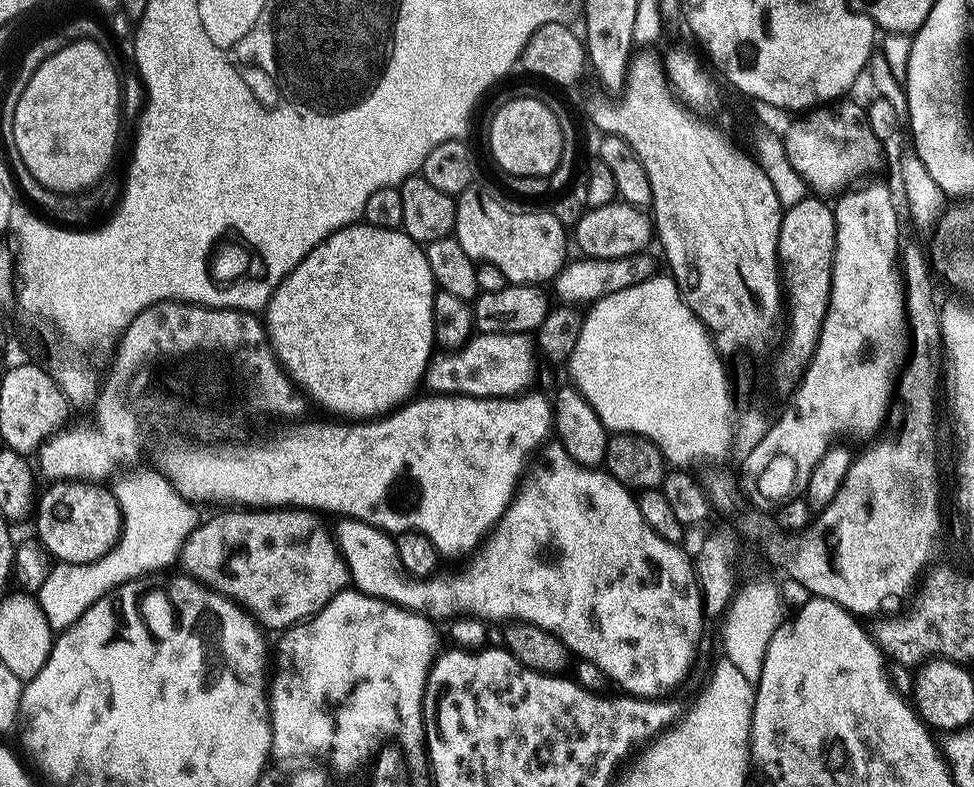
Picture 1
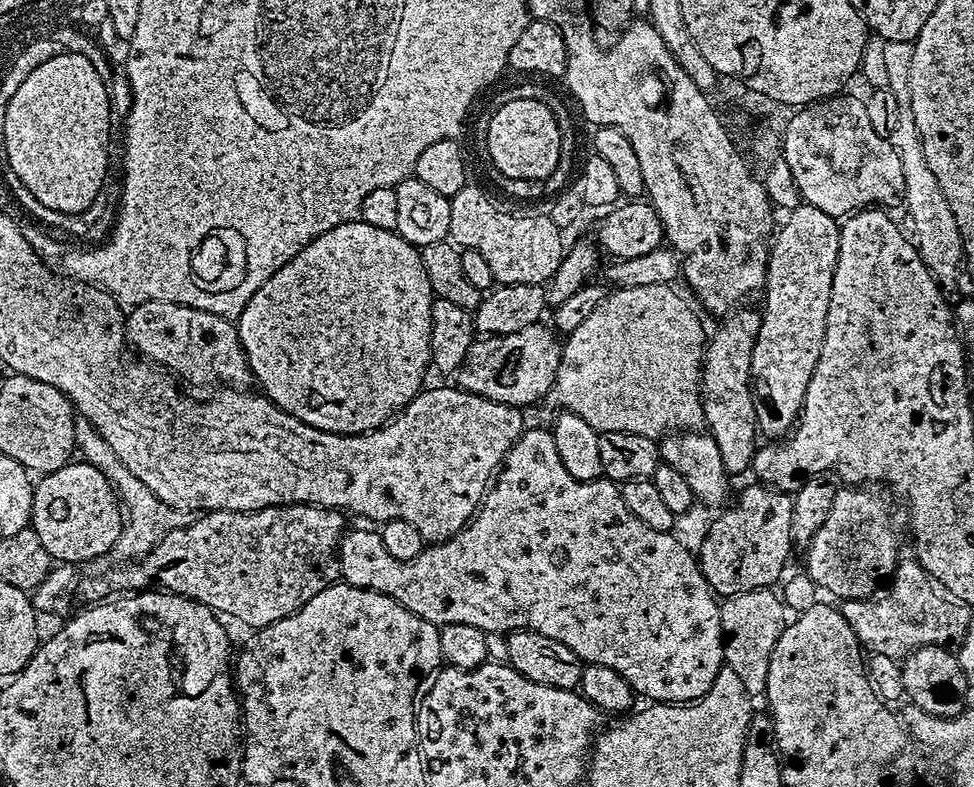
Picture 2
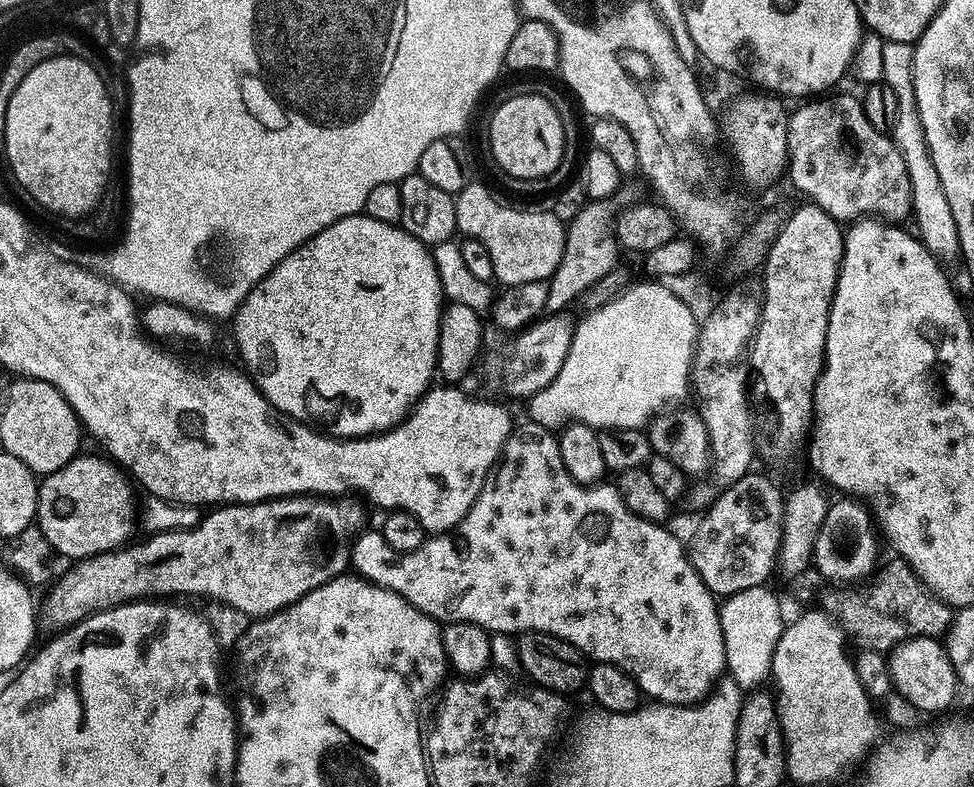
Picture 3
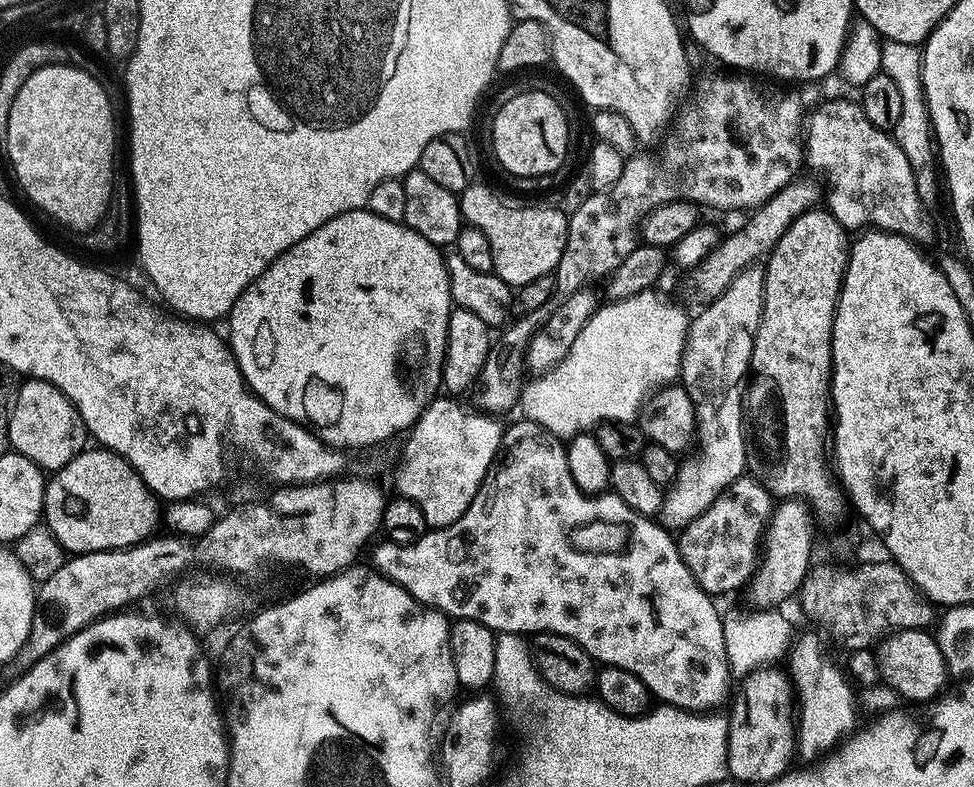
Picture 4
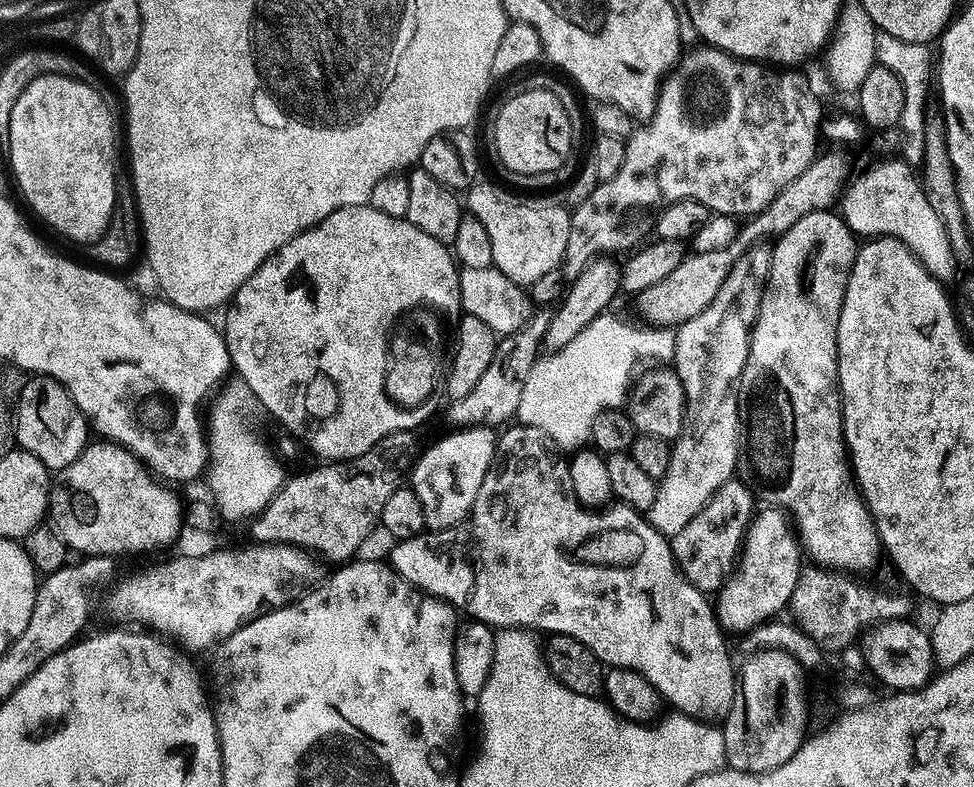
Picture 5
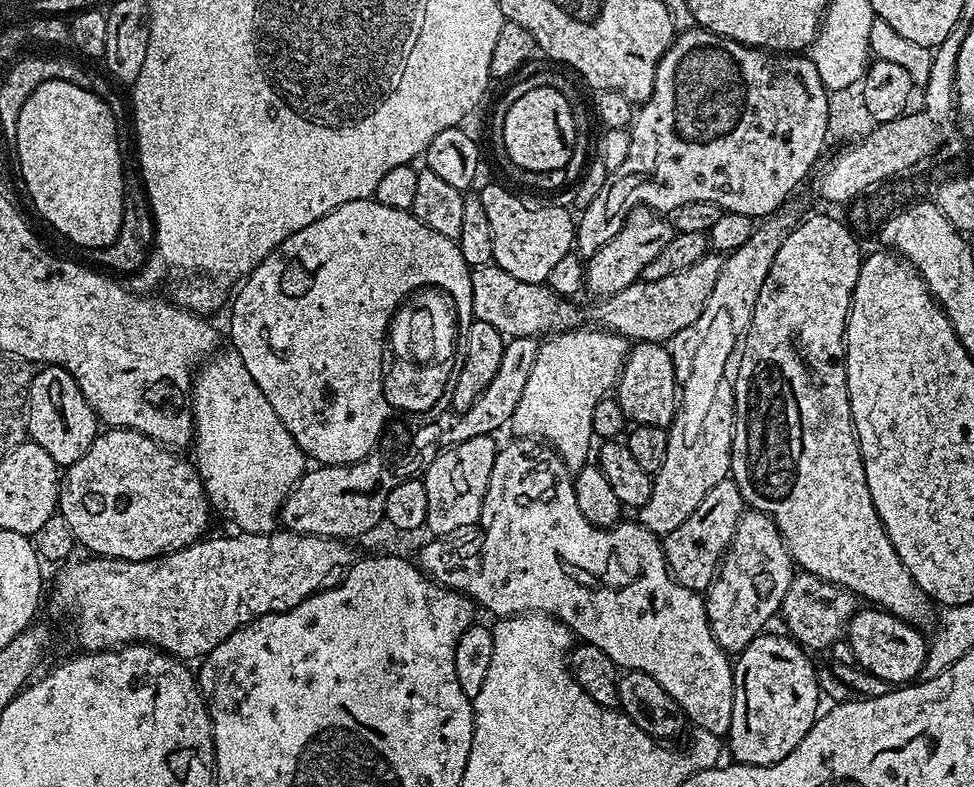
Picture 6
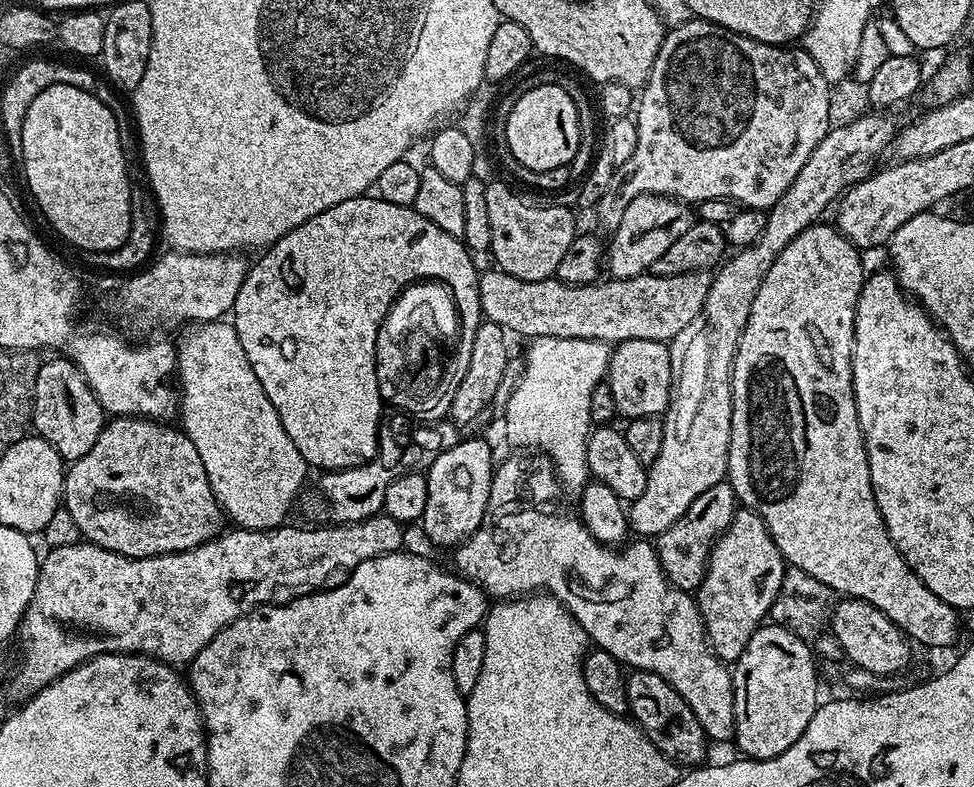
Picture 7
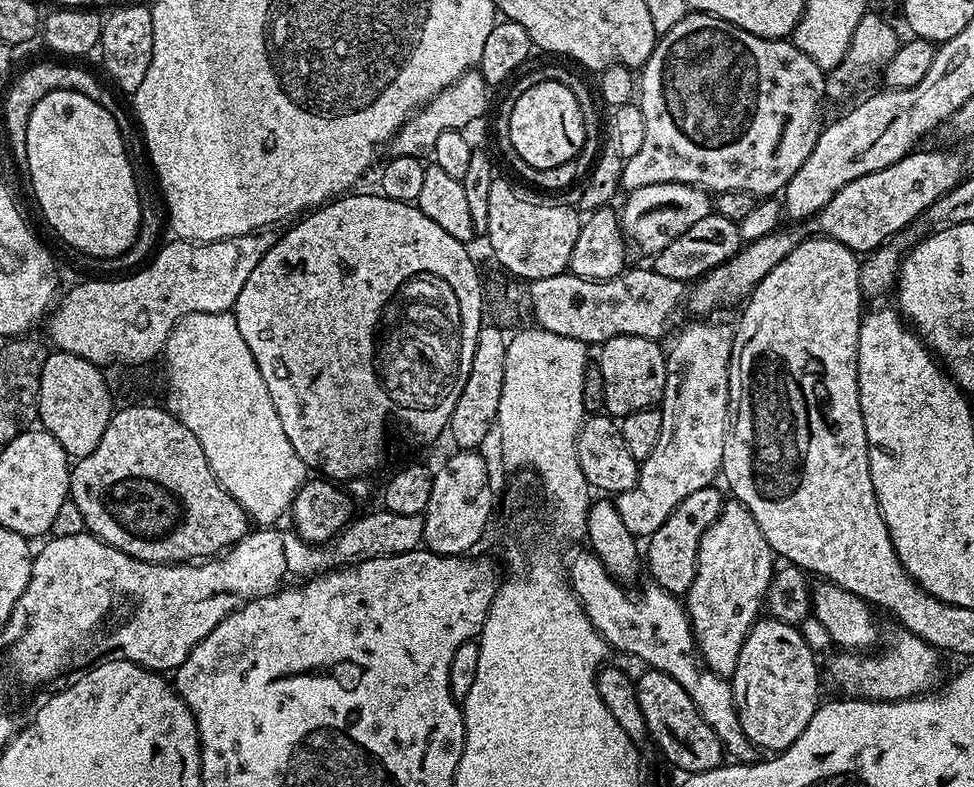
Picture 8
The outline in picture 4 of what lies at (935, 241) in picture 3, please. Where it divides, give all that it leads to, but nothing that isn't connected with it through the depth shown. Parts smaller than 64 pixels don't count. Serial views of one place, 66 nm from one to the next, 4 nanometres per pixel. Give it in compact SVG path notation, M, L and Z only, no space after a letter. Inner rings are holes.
M884 40L880 47L880 67L888 77L894 79L901 91L902 113L892 129L892 137L906 155L906 160L916 171L916 189L919 198L925 204L931 203L938 184L938 172L934 167L934 138L931 131L928 103L925 98L924 82L921 78L923 51L914 44ZM933 164L933 168L931 167ZM936 171L936 172L935 172Z

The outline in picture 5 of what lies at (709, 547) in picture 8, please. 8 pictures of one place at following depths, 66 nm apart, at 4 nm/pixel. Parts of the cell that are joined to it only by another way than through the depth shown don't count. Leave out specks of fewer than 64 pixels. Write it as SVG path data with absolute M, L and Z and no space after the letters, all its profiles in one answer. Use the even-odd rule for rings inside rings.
M761 507L748 525L734 571L724 581L724 587L714 600L714 611L721 629L728 634L751 633L765 622L779 617L779 612L787 609L788 600L794 594L794 586L800 577L800 556L802 548L789 517L781 509Z

